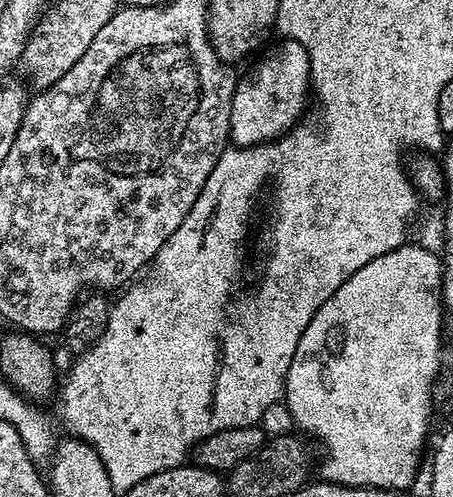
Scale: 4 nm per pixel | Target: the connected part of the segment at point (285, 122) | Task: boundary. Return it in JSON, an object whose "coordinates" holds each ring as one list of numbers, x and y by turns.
{"coordinates":[[290,38,281,40,272,49,267,48,260,58,244,75,237,80,230,107,229,140,237,147,253,147,278,139,290,131,303,116,302,107,310,97,309,54,300,42]]}

